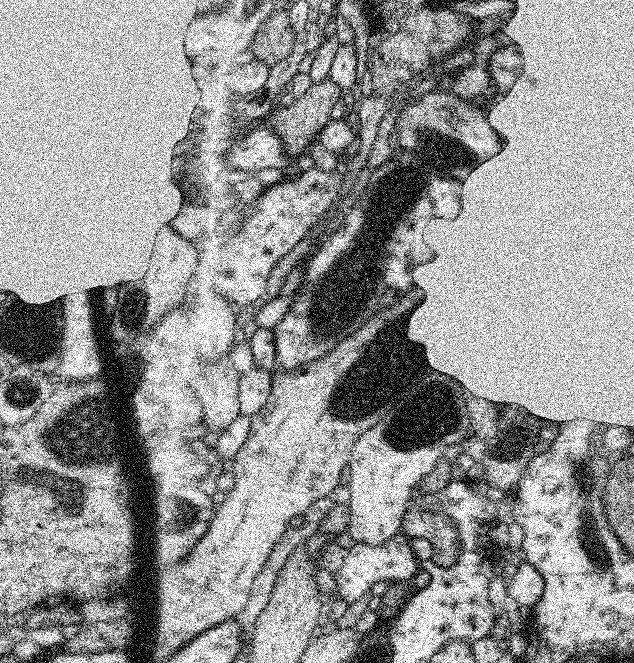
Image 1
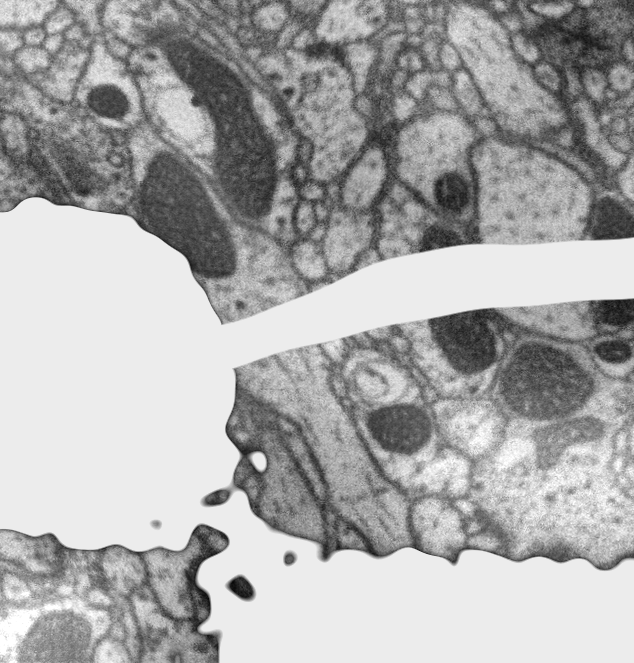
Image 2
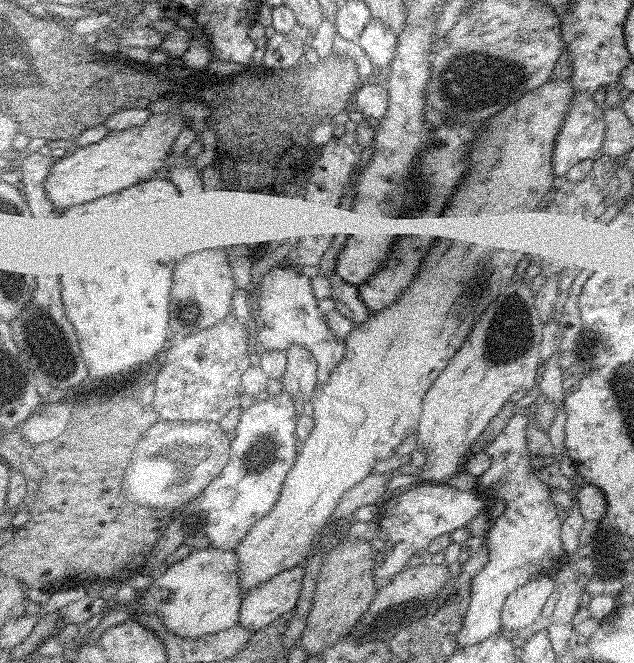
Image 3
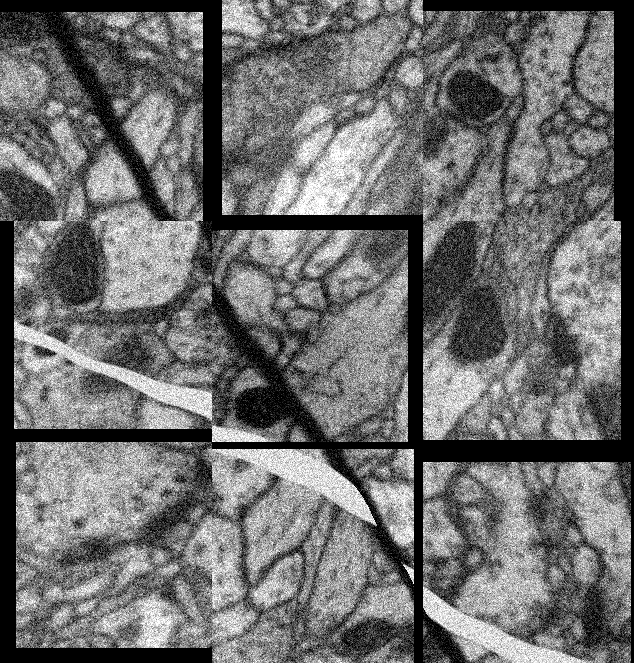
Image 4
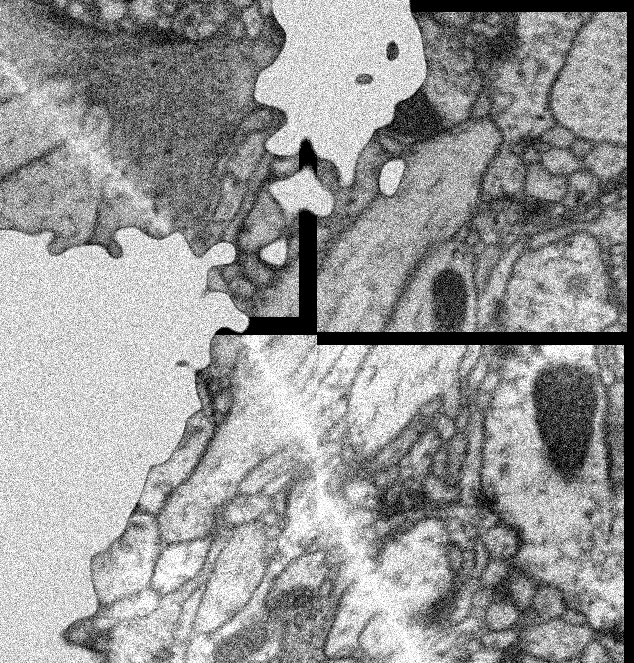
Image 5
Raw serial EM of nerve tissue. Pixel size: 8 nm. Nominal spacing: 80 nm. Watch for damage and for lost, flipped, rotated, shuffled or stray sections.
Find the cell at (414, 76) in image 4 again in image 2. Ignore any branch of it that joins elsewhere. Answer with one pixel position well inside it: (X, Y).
(273, 16)

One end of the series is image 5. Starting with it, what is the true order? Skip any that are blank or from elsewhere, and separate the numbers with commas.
5, 3, 4, 1, 2

